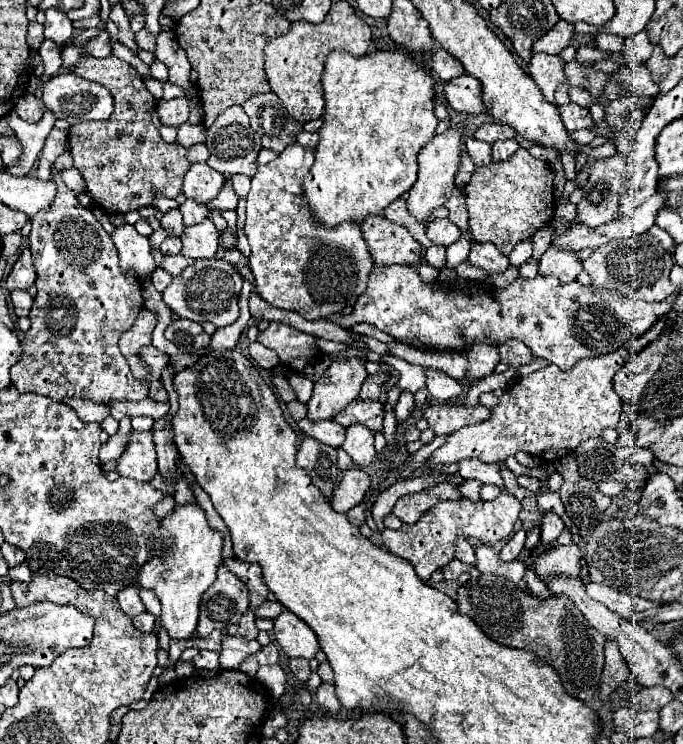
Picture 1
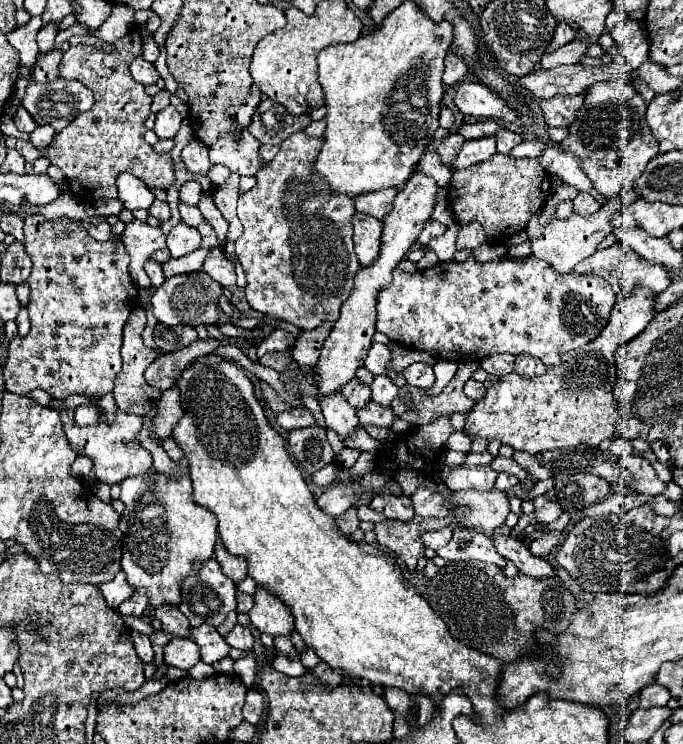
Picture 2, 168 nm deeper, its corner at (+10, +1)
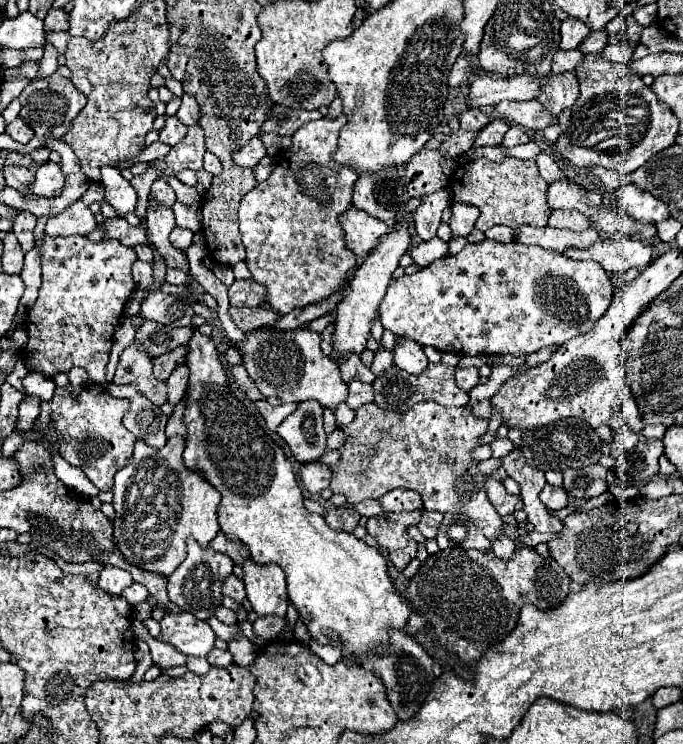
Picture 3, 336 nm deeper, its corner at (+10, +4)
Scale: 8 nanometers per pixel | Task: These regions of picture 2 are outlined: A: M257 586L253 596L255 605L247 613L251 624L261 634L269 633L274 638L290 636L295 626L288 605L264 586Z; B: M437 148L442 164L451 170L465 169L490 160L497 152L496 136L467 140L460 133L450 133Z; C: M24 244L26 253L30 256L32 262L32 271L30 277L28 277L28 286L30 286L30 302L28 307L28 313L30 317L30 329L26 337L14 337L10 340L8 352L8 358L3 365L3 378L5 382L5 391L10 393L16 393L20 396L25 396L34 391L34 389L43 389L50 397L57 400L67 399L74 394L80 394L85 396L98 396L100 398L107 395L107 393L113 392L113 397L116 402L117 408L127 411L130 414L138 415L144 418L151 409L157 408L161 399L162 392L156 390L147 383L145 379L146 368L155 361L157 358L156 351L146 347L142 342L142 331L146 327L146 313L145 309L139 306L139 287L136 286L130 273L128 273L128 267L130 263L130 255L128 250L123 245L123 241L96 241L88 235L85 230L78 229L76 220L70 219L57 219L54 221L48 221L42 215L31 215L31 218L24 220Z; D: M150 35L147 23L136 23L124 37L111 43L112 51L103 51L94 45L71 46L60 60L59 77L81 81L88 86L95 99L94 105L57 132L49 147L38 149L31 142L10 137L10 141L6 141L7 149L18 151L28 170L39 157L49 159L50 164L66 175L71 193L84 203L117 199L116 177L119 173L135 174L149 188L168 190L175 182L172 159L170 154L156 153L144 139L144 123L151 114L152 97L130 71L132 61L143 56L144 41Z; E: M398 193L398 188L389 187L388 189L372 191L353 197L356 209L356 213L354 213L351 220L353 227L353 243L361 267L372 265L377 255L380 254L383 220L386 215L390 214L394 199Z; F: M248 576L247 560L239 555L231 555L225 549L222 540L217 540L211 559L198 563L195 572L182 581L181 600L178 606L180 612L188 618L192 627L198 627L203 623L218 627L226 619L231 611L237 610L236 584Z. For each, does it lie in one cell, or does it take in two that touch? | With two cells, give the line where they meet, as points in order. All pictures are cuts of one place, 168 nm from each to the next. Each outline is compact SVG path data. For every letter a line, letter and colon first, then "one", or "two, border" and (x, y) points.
A: one
B: two, border (467, 140), (451, 159), (449, 166)
C: two, border (138, 306), (128, 315), (122, 328), (120, 342), (121, 366), (114, 379), (113, 391)
D: one
E: two, border (356, 212), (364, 212), (382, 220)
F: two, border (213, 556), (221, 570), (235, 584)

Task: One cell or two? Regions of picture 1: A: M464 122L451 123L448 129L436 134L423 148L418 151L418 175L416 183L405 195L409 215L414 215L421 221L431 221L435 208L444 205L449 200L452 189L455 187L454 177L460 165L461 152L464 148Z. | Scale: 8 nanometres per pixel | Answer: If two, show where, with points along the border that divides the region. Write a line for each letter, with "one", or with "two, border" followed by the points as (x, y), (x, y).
A: one

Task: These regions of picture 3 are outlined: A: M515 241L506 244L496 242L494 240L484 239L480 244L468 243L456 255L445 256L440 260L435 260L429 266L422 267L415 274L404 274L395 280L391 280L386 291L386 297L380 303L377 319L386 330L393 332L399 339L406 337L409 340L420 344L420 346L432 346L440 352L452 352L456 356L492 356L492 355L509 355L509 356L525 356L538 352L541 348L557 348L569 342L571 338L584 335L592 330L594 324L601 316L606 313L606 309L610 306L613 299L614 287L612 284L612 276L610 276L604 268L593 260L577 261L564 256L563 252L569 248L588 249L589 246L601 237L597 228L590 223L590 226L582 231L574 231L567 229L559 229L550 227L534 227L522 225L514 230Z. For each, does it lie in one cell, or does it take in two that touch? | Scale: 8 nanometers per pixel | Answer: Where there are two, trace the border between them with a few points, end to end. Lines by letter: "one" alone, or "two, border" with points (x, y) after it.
A: two, border (515, 241), (517, 240), (528, 245), (539, 245), (545, 249), (553, 249), (562, 253)

